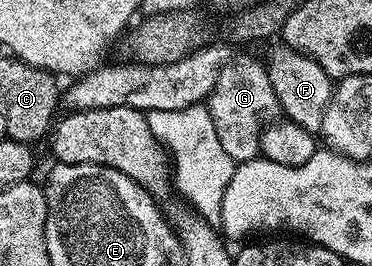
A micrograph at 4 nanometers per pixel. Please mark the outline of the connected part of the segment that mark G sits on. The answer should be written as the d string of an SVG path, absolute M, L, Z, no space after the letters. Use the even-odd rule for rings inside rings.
M233 57L222 62L216 87L212 87L208 98L208 108L221 146L235 163L241 163L259 156L263 130L279 116L280 110L265 64L254 57Z

